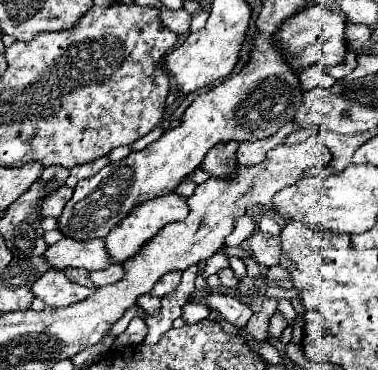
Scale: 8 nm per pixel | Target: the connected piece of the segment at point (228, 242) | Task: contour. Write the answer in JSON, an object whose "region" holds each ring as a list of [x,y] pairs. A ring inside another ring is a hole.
{"region":[[[242,215],[240,219],[236,219],[236,227],[234,231],[224,239],[224,245],[226,247],[238,247],[244,239],[248,239],[252,233],[254,233],[254,219],[250,215]]]}

